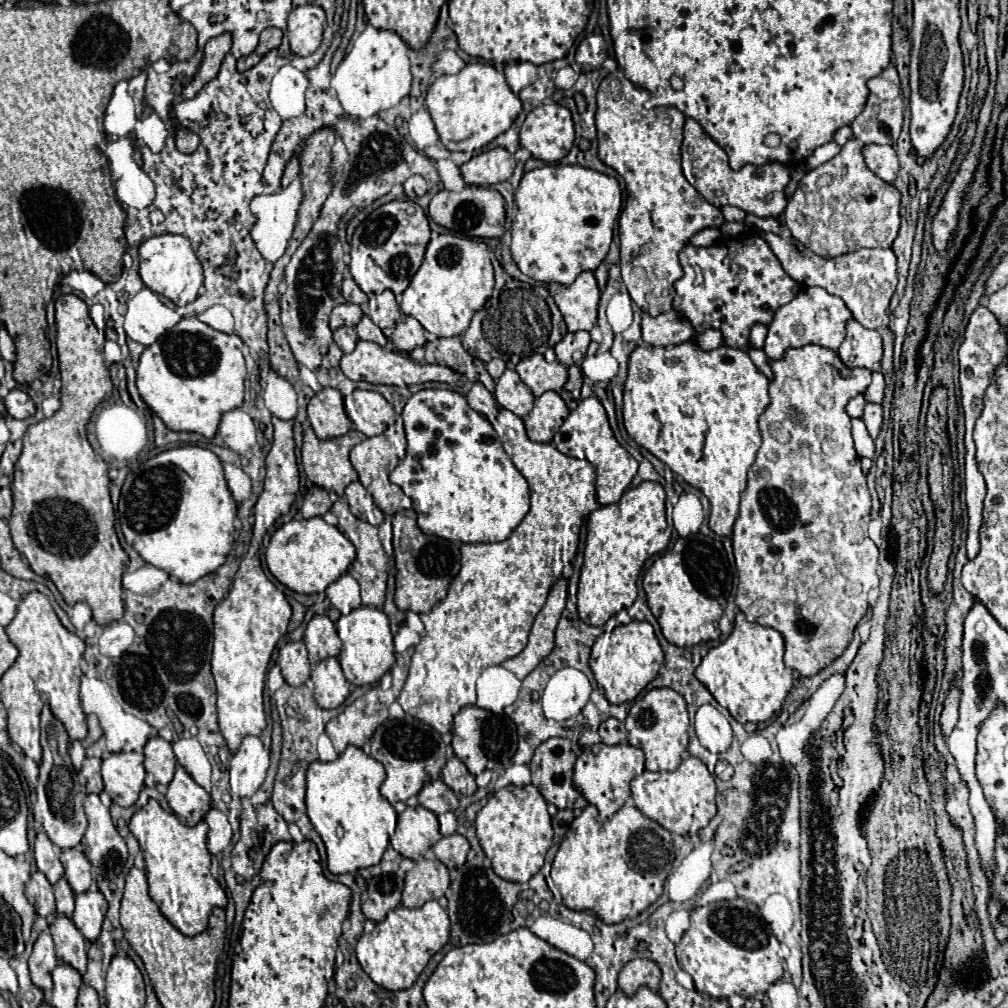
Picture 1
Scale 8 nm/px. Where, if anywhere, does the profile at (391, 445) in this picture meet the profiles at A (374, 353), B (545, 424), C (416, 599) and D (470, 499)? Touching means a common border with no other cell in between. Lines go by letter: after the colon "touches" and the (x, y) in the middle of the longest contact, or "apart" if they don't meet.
A: apart
B: apart
C: touches (401, 510)
D: touches (399, 462)

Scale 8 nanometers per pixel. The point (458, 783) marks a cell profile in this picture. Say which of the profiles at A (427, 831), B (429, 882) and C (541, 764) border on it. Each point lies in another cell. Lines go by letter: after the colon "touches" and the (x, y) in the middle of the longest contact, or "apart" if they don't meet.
A: apart
B: apart
C: apart

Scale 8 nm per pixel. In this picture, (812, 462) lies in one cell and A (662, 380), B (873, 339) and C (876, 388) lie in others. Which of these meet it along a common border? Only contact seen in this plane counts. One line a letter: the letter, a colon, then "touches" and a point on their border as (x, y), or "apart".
A: touches (754, 458)
B: touches (858, 367)
C: touches (869, 383)

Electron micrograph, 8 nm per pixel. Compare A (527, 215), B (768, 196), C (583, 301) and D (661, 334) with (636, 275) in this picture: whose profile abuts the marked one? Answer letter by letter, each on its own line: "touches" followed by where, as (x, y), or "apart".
A: touches (618, 217)
B: touches (699, 192)
C: apart
D: touches (659, 313)

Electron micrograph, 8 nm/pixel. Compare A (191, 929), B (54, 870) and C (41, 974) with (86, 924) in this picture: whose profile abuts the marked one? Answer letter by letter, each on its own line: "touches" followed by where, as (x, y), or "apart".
A: apart
B: apart
C: apart

